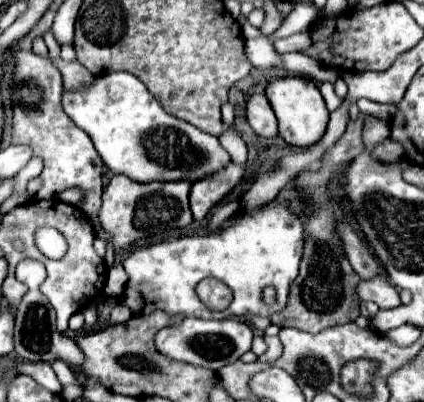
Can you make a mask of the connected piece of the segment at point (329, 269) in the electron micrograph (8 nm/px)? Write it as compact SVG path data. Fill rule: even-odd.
M360 114L360 118L348 120L346 132L342 134L340 142L336 142L330 150L324 152L322 158L322 168L312 174L302 174L296 178L298 188L302 188L306 194L310 194L310 202L314 204L314 212L306 218L306 232L310 232L310 240L304 242L304 258L300 264L300 274L292 282L292 294L288 298L288 308L282 310L280 314L270 316L272 324L278 328L298 328L310 334L316 334L324 328L336 326L336 324L346 324L354 322L360 312L358 312L358 296L354 292L360 276L350 268L342 246L338 244L338 236L334 236L334 224L338 220L338 208L330 204L330 194L326 192L326 186L332 178L332 172L340 162L350 162L358 154L364 152L364 140L362 140L362 130L364 122L368 120L366 114Z

